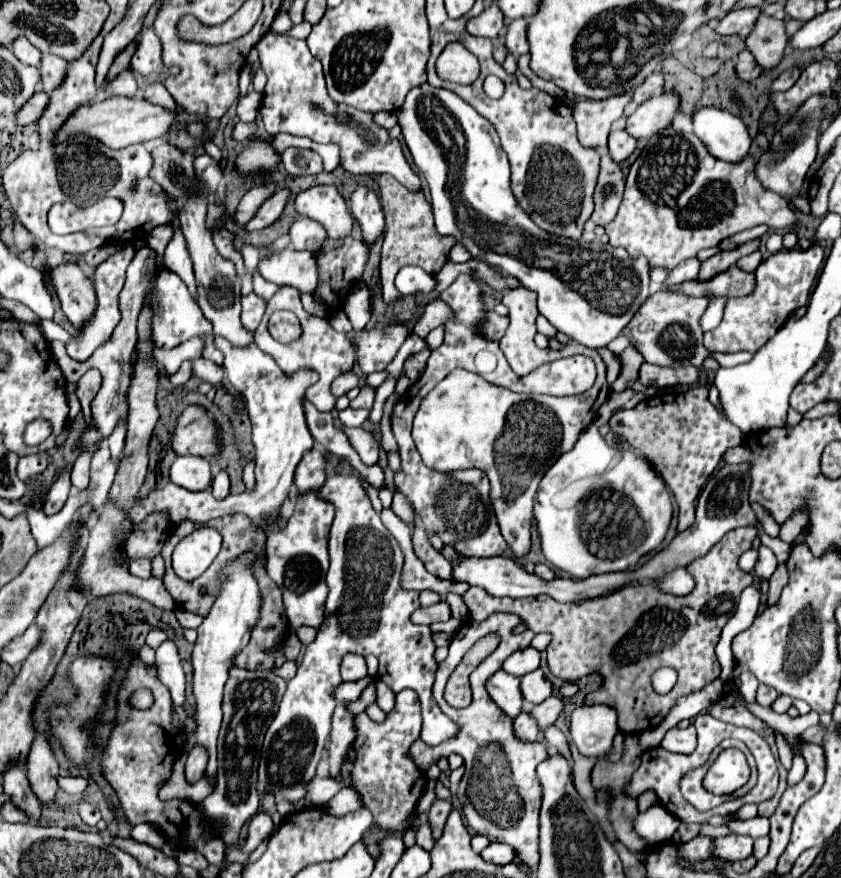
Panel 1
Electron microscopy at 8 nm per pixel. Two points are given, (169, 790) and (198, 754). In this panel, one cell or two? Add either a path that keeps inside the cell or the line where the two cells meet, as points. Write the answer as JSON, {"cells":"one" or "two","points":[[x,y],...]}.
{"cells":"two","points":[[187,751],[188,759],[186,760],[185,765],[186,780],[191,783],[198,783],[200,781],[200,778],[206,776]]}

